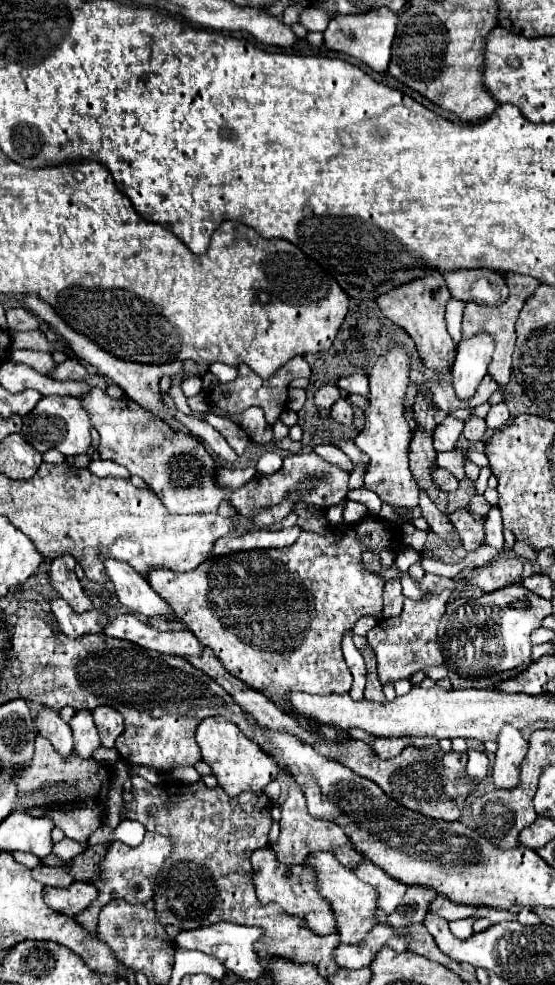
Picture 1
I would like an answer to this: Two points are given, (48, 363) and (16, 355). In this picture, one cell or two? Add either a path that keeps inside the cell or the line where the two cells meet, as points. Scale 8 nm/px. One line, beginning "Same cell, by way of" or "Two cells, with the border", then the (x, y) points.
Same cell, by way of (32, 359)

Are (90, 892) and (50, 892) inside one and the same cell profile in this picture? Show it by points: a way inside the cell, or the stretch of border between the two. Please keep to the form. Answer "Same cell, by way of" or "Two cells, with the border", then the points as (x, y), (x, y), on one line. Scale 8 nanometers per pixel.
Same cell, by way of (68, 895)

